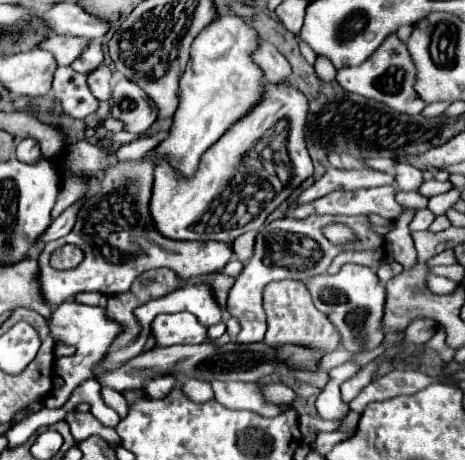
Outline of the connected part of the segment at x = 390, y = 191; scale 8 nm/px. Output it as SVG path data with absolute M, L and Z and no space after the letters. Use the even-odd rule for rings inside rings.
M395 186L331 192L315 202L309 202L307 206L299 206L295 210L295 218L307 218L313 214L337 216L341 212L365 212L365 216L377 214L381 218L399 218L405 208L395 200L395 194Z

